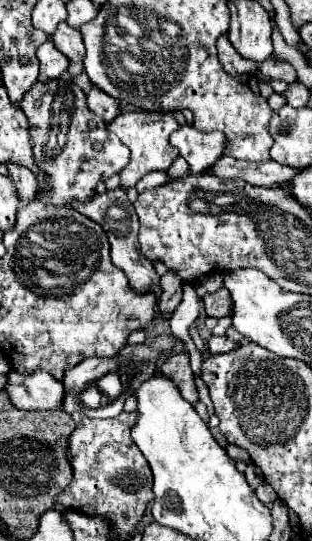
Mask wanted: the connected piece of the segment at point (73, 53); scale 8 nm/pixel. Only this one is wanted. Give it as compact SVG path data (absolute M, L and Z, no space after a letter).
M66 21L58 25L56 33L52 35L52 43L70 59L70 69L68 73L72 77L76 77L84 67L82 67L82 59L84 59L84 43L82 43L82 33L74 27L70 27Z

